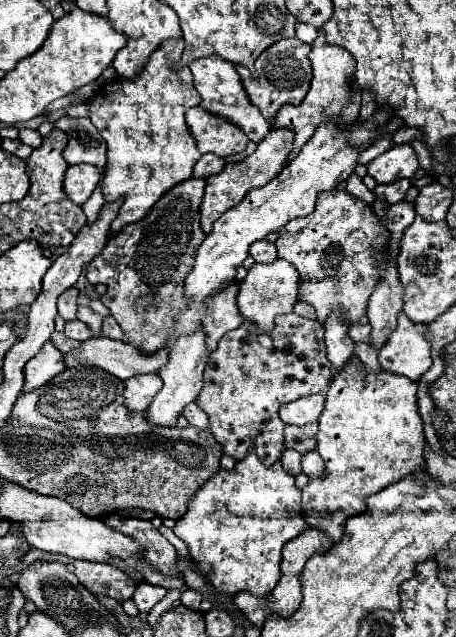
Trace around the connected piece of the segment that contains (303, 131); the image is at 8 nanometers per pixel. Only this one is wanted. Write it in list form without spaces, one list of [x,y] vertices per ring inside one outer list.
[[[320,30],[318,38],[312,42],[310,62],[312,62],[314,78],[310,82],[310,90],[308,90],[306,98],[298,106],[284,104],[278,110],[278,114],[276,114],[274,122],[272,122],[274,130],[286,128],[286,130],[294,132],[294,146],[292,146],[292,152],[288,154],[288,162],[294,160],[294,156],[310,140],[310,136],[314,134],[314,130],[322,122],[334,122],[338,128],[346,128],[346,126],[350,126],[350,124],[354,124],[358,120],[360,94],[354,94],[350,90],[350,84],[348,84],[350,82],[350,70],[354,70],[354,58],[350,58],[350,54],[346,54],[346,50],[326,44],[326,40],[322,38],[322,30]]]

